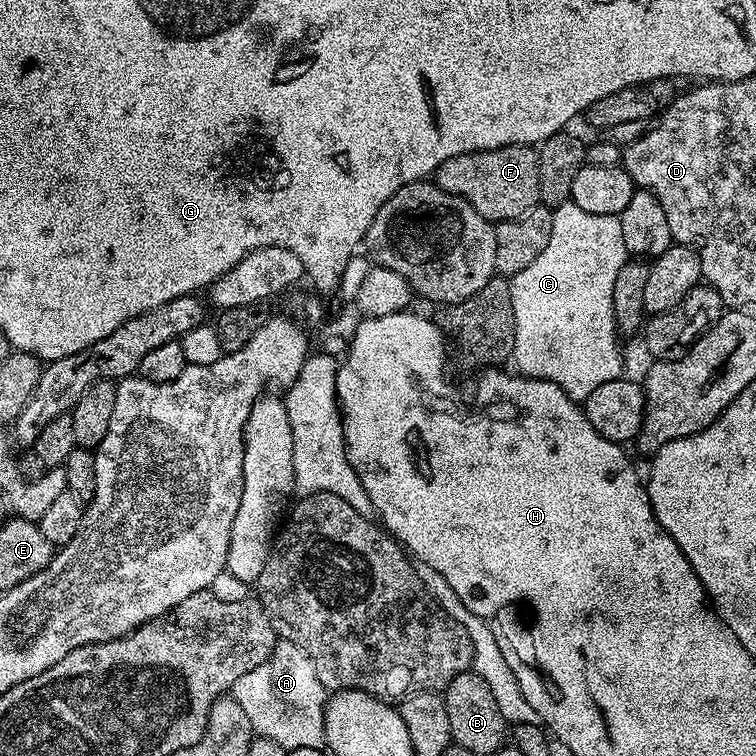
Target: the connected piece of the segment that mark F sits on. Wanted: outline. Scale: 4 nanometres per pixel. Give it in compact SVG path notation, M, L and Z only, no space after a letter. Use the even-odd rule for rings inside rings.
M511 144L485 152L467 152L452 156L434 173L434 182L442 190L468 200L482 218L493 222L513 220L540 203L540 179L537 149L523 144Z

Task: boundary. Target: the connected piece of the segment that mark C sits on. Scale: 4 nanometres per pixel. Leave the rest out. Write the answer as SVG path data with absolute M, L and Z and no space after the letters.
M572 203L560 204L552 214L550 242L546 250L510 280L510 298L514 302L514 346L511 359L516 360L519 375L554 382L571 400L583 402L598 386L621 379L624 360L616 341L618 329L614 318L614 278L629 259L622 242L619 216L586 214Z

